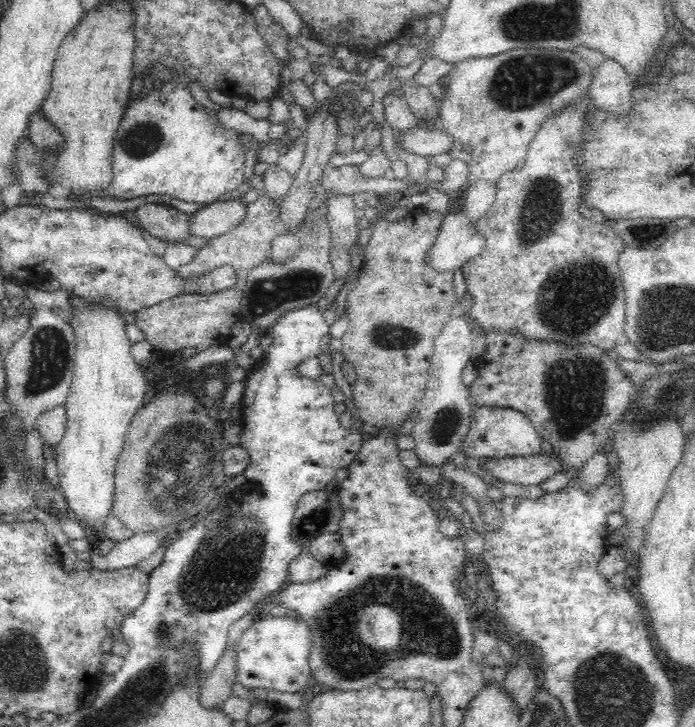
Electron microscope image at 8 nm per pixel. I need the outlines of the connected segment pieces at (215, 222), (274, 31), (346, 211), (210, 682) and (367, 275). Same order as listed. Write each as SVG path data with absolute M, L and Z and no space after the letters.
M238 199L216 201L191 214L190 233L196 238L218 238L234 229L247 211Z
M263 2L251 10L251 13L254 15L259 34L265 40L268 48L276 55L276 58L281 61L290 60L291 56L287 49L290 38L282 24L272 20Z
M334 195L327 206L325 219L331 228L329 258L335 280L338 280L351 270L359 240L359 219L356 217L356 205L352 195Z
M235 646L225 648L214 666L214 670L206 674L199 688L200 704L206 709L222 709L232 691L236 678Z
M428 210L426 214L414 214L406 215L404 218L399 219L398 222L388 221L386 218L378 221L373 226L372 236L366 246L366 254L364 258L366 262L363 264L362 269L359 272L359 276L356 280L353 289L347 298L346 310L348 313L349 324L345 333L342 336L343 349L341 354L344 357L344 361L350 362L356 369L356 380L351 385L351 391L353 392L353 400L357 412L354 415L356 424L359 422L365 422L372 426L380 428L398 428L406 429L408 420L411 415L414 416L417 408L419 407L420 401L425 393L425 386L428 384L428 376L430 376L430 363L433 357L433 350L435 345L435 338L442 332L444 325L451 318L452 308L456 306L456 293L454 293L454 273L438 273L432 269L431 263L425 262L425 254L431 253L430 249L434 246L437 235L439 234L439 227L441 226L440 214L436 211Z

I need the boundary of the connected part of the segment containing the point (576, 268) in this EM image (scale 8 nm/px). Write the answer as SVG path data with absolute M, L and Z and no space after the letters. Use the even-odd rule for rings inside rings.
M586 92L568 108L562 108L544 120L528 145L520 167L504 172L498 178L492 208L475 222L476 231L486 239L486 246L461 270L473 301L467 314L471 322L479 324L479 332L507 330L510 334L519 332L527 338L553 340L570 346L589 342L611 352L624 335L627 307L617 266L620 253L625 250L624 243L602 222L586 219L578 211L582 177L574 152L584 146L582 130L589 102L589 92Z

